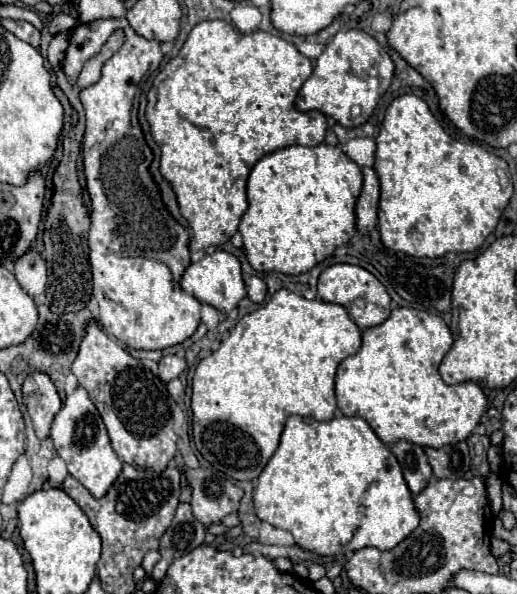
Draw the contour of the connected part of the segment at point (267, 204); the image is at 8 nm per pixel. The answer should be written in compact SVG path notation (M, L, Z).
M320 143L316 147L292 145L264 155L250 171L248 177L248 209L240 221L244 251L256 271L278 271L298 275L310 271L314 265L334 253L334 247L346 245L356 235L354 205L362 191L362 171L346 157L338 145Z

